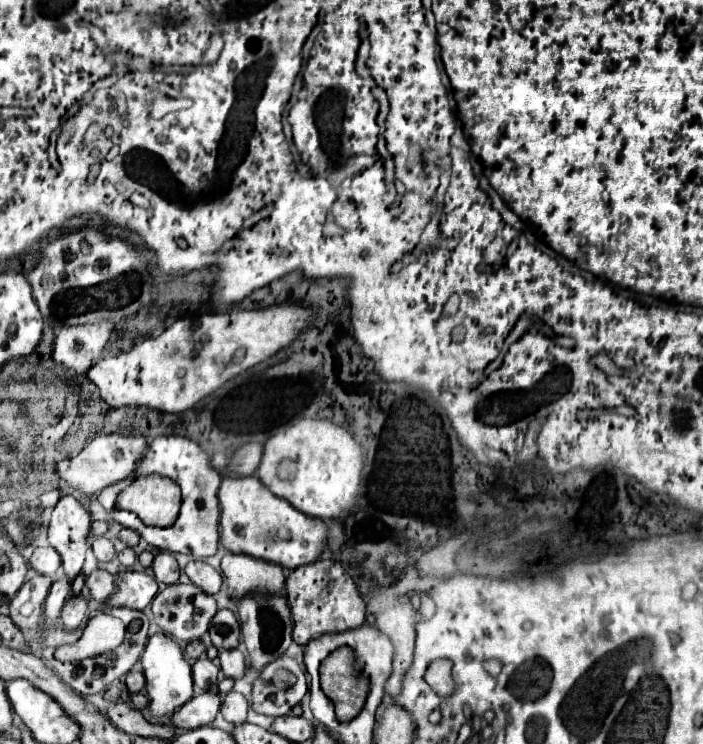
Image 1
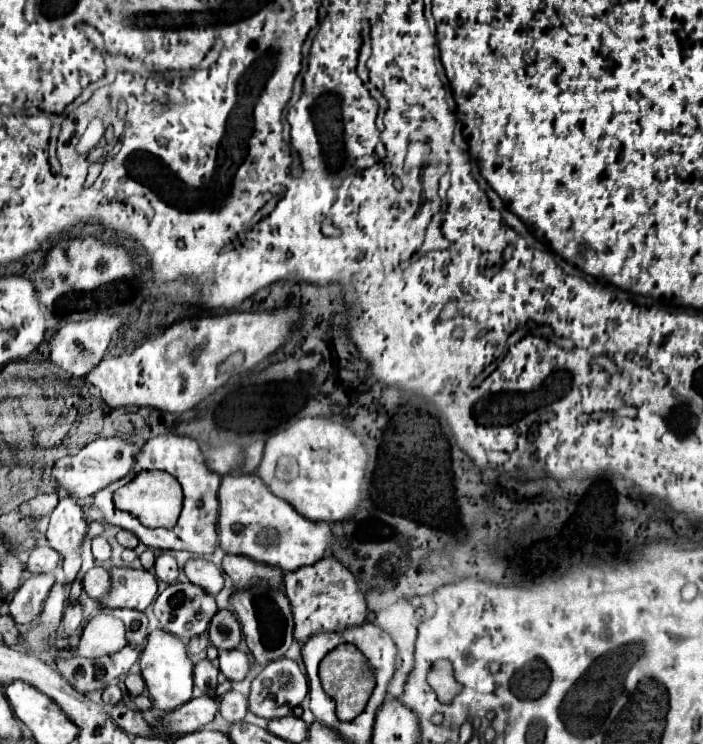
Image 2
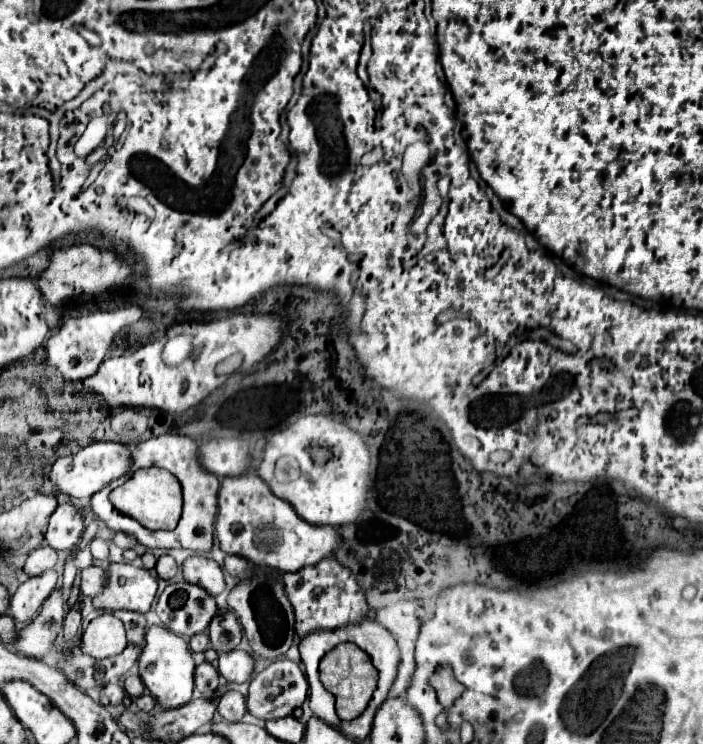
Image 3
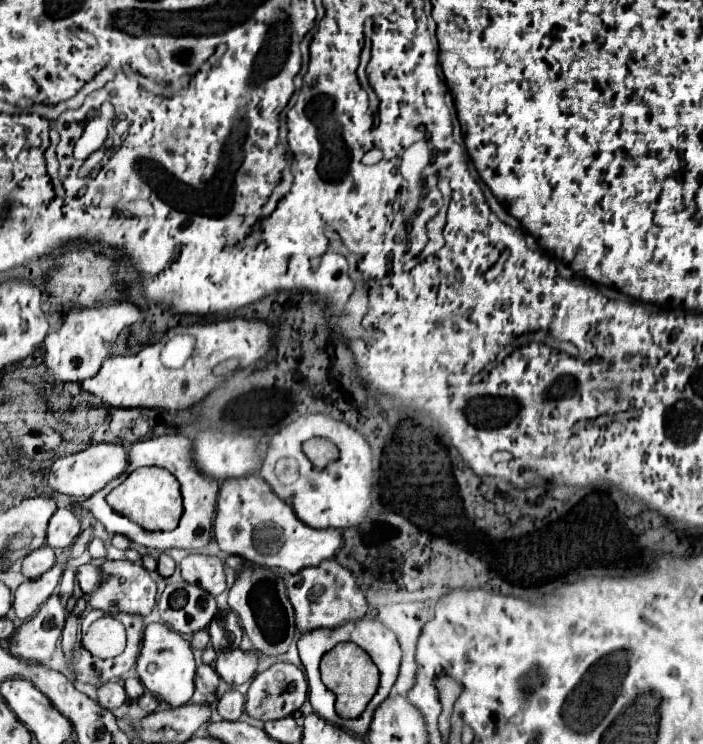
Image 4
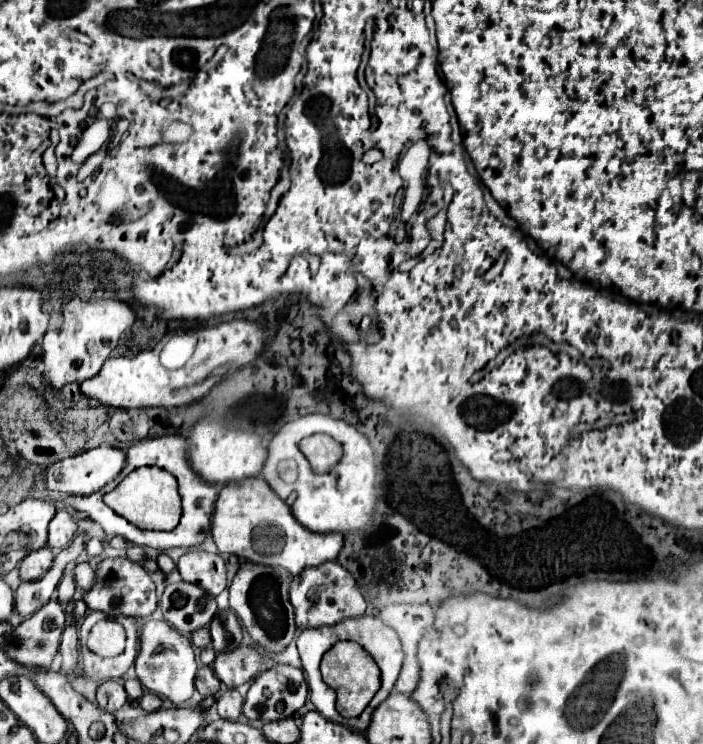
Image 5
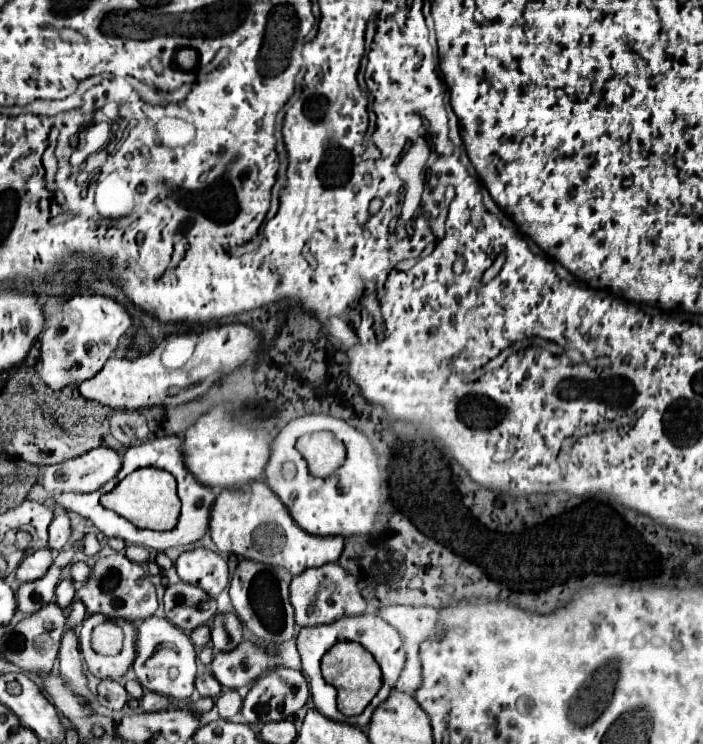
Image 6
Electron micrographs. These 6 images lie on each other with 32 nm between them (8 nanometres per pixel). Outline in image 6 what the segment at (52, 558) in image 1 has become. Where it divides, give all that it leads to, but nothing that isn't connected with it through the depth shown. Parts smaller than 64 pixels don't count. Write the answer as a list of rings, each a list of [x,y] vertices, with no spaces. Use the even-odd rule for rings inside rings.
[[[44,548],[44,550],[36,550],[36,552],[30,552],[18,566],[16,570],[16,580],[22,584],[22,582],[32,582],[32,580],[38,580],[42,578],[48,568],[52,566],[52,552],[50,548]]]

